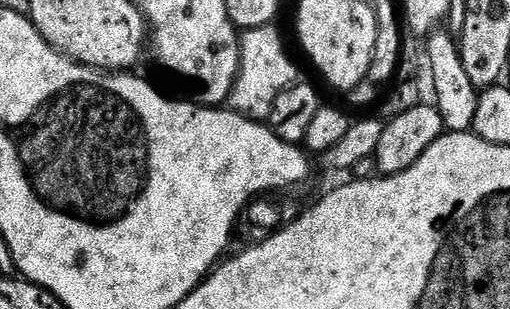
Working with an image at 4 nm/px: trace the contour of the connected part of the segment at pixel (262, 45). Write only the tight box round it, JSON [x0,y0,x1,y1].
[228,23,300,122]

